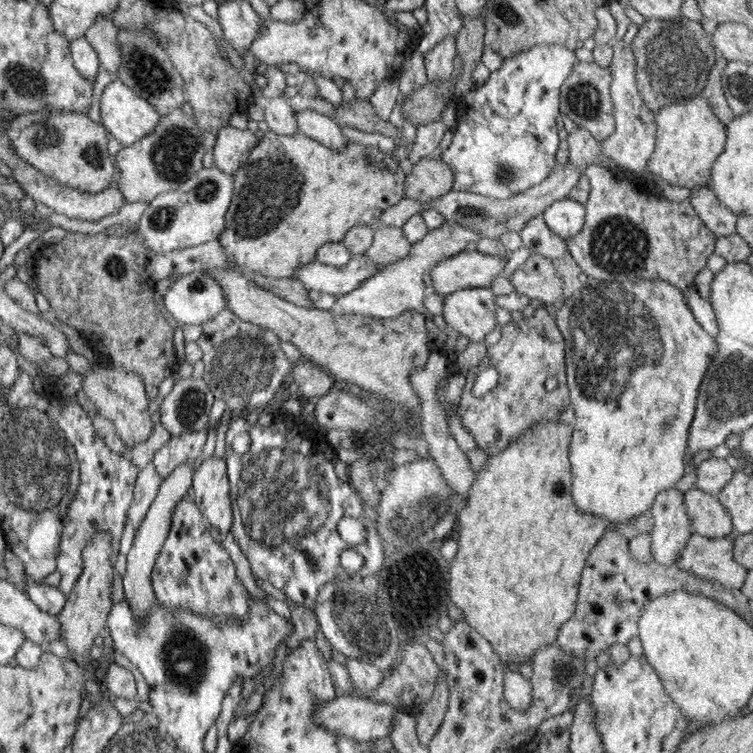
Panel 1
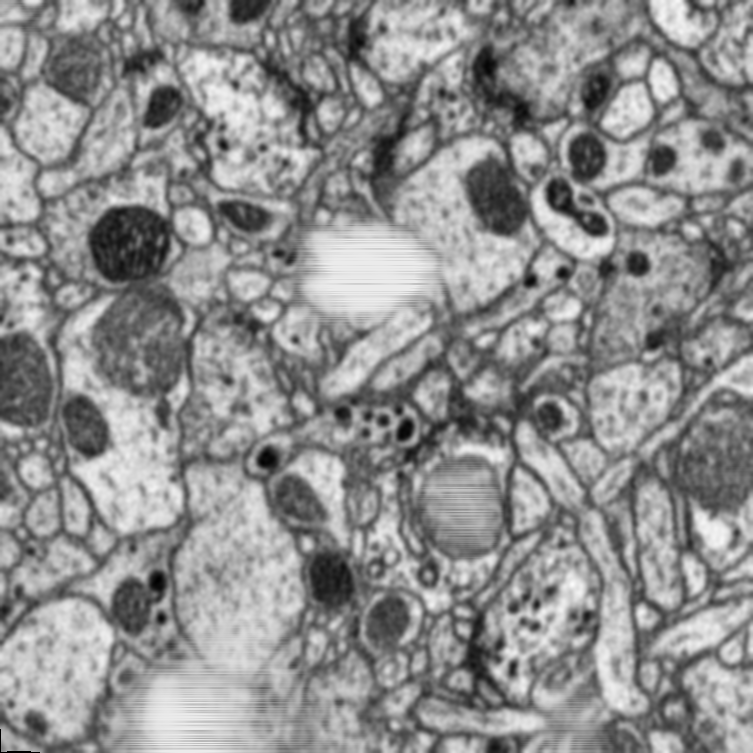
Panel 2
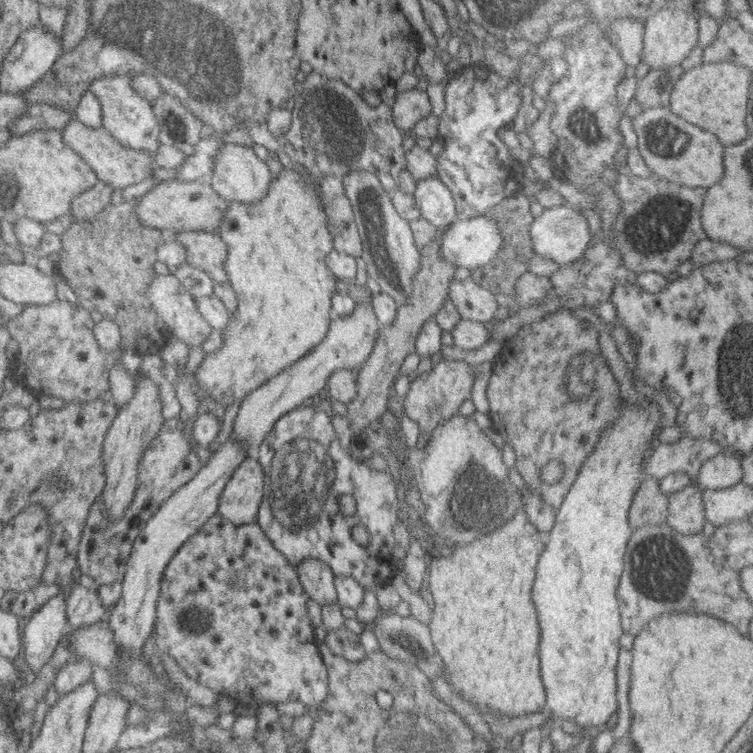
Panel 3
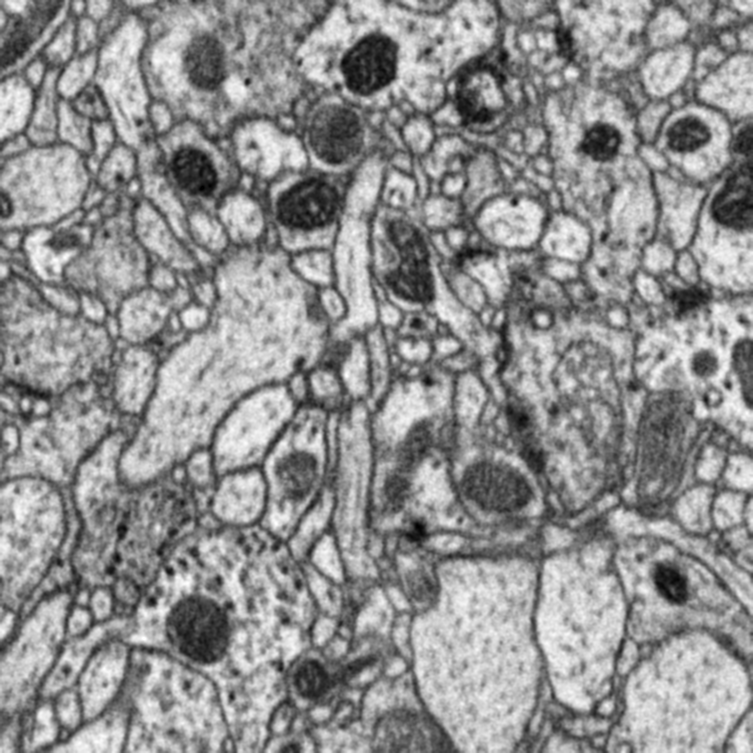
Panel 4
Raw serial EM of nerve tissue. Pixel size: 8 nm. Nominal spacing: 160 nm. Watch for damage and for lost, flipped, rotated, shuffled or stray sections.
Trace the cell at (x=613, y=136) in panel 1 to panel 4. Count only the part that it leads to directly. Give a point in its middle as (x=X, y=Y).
(x=697, y=140)

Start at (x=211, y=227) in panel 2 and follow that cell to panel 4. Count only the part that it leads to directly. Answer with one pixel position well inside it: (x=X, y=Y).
(x=566, y=238)

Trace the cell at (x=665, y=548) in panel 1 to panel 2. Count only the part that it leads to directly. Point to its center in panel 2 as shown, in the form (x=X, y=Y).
(x=77, y=511)

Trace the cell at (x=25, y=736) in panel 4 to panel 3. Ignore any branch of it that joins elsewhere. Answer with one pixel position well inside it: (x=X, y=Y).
(x=43, y=632)

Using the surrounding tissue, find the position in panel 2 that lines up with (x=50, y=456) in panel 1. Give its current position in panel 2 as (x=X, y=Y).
(x=709, y=450)

